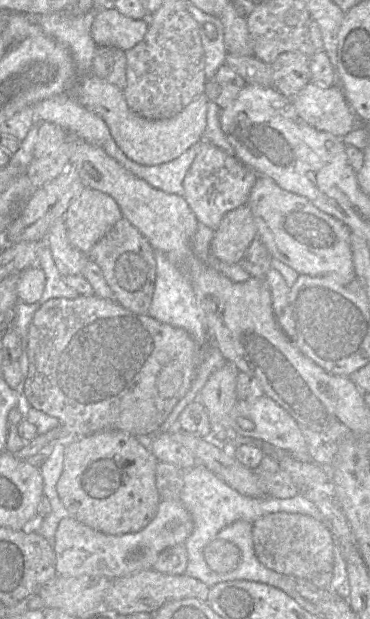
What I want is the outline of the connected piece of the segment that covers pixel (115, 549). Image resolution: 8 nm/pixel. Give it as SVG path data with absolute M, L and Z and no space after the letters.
M161 500L153 520L135 533L105 534L68 516L59 522L55 532L53 550L56 571L60 576L89 575L117 579L141 570L153 569L159 554L168 547L184 544L193 527L191 514L181 501L176 500Z

